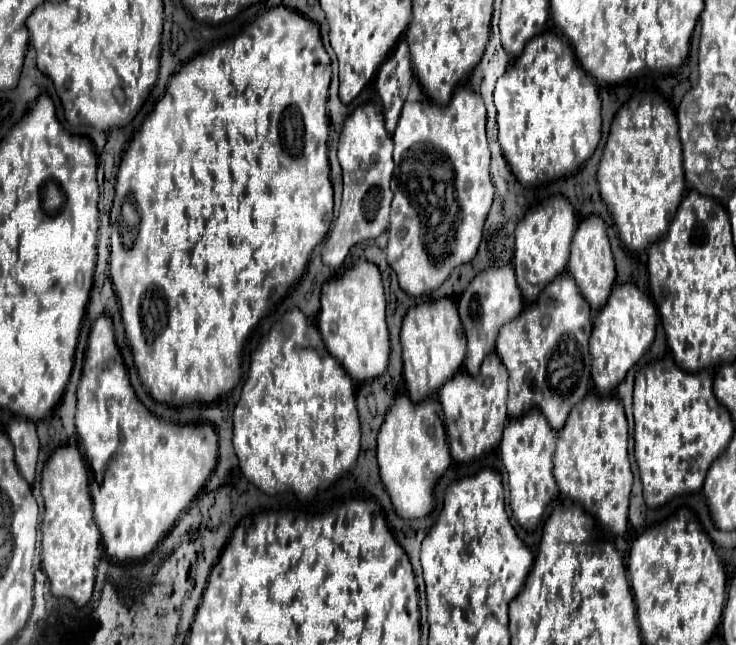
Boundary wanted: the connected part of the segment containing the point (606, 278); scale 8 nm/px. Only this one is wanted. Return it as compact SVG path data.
M591 214L579 222L573 242L571 242L571 256L569 256L567 270L575 278L581 294L591 304L591 310L595 314L607 302L609 292L615 284L615 262L613 262L613 254L611 254L609 236L607 236L607 224L601 216Z

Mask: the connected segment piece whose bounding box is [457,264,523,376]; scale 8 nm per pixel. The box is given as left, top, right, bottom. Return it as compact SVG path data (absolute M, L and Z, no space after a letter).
M505 264L501 268L487 268L485 272L479 272L467 286L467 290L457 300L459 316L467 332L467 356L465 356L465 370L471 376L477 376L481 362L489 352L495 350L495 340L499 334L499 328L507 324L509 320L517 318L523 310L523 296L517 288L517 278L513 276L513 266Z

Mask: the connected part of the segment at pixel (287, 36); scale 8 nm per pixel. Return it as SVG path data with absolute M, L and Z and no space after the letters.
M273 6L259 12L253 22L233 40L213 46L207 52L197 54L193 60L169 80L167 92L157 100L151 114L129 142L117 174L115 200L111 208L111 282L115 286L121 316L127 332L129 346L141 382L157 402L171 406L183 406L193 402L211 402L221 394L231 392L239 382L239 352L249 336L251 328L267 314L267 310L285 296L291 284L295 284L313 248L325 238L333 220L333 190L329 180L327 140L327 92L331 84L331 62L323 48L319 24L287 6Z

